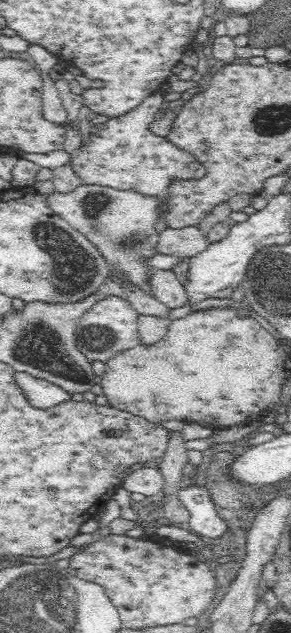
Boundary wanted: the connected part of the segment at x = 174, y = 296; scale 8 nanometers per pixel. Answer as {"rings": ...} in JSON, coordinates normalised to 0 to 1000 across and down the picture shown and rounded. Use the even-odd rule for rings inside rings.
{"rings":[[[526,427],[512,433],[519,464],[560,479],[574,490],[629,485],[649,477],[649,468],[629,444],[608,439],[595,427]]]}

